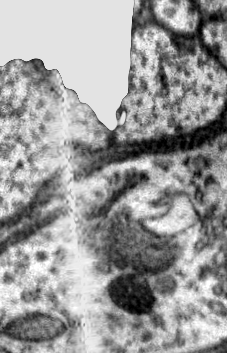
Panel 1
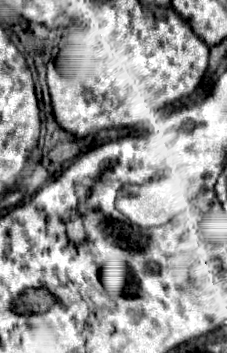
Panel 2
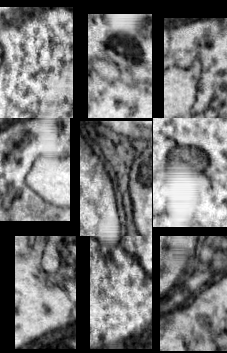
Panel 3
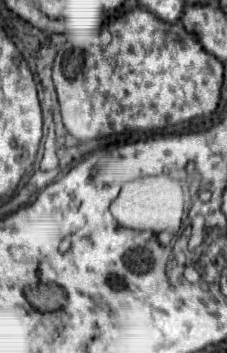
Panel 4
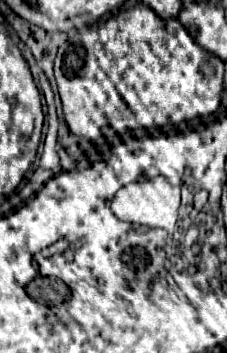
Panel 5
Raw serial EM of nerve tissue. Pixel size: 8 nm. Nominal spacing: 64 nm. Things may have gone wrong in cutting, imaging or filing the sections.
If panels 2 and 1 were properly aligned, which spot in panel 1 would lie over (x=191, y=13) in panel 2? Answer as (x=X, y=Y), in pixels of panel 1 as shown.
(x=219, y=44)

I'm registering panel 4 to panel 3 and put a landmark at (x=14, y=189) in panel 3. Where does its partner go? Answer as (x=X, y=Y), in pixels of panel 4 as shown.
(x=100, y=217)

